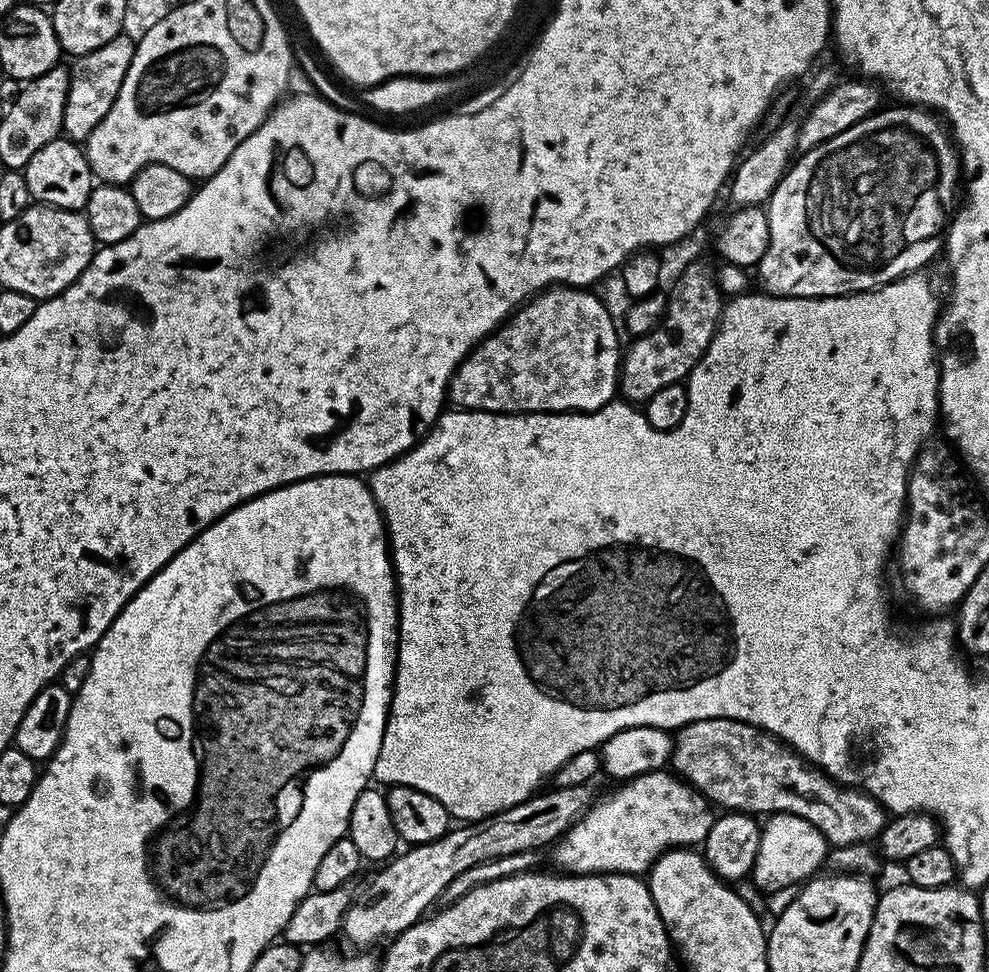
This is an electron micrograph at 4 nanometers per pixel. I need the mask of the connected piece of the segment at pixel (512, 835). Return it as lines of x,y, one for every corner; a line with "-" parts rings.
591,783
582,786
566,786
565,788
549,787
549,792
545,790
537,791
528,797
521,804
515,804
513,808
507,808
504,812
499,812
486,820
477,820
475,822
465,823
463,826
453,827
441,840
426,842
409,847
408,852
401,851
393,855
368,881
364,884
361,892
355,893
352,904
346,910
344,915
344,927
342,936
345,936
355,947
360,950
367,949
368,944
376,944
379,940
387,941
389,938
395,938
401,932
406,931
410,925
416,924
429,911
428,907
444,896
446,886
458,878
466,870
476,867
478,864
485,864
498,858
513,856
519,852
536,852
547,846
555,845
556,841
592,807
597,799
598,792
592,789

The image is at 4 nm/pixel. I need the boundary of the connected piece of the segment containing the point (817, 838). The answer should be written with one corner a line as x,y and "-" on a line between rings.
786,812
769,815
762,824
758,858
752,868
756,887
764,894
771,894
783,887
803,885
821,871
829,851
830,845
823,834
806,818

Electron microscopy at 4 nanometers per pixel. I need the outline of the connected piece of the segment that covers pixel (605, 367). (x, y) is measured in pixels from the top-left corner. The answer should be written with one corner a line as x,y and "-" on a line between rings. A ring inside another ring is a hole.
553,286
545,288
543,292
532,297
527,304
520,305
492,335
486,337
474,351
468,355
458,366
458,370
452,376
448,384
447,399
452,400
457,409
469,412
598,412
606,405
613,403
618,392
620,379
620,361
622,359
622,344
620,348
620,336
618,324
612,321
608,308
595,296
595,291
587,288
570,288
567,286

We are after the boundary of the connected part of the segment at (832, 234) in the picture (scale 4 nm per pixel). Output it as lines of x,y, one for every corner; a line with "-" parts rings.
919,106
896,107
900,108
886,109
887,107
885,107
883,110
877,110
872,115
867,116
865,120
859,120
854,126
842,130
842,134
838,134
834,138
822,142
818,147
803,153
784,173
766,205
768,221
770,222
770,242
766,254
762,254
760,263
754,269
754,276
756,275
760,279
761,285
759,284
759,287
769,297
797,296
798,298
812,298
814,300
820,296
848,298
854,292
870,292
881,288
884,284
890,284
892,280
900,279
901,276
919,273
935,256
938,256
942,248
940,241
942,229
946,224
943,192
950,191
956,176
958,180
961,175
958,148
949,129
931,111

